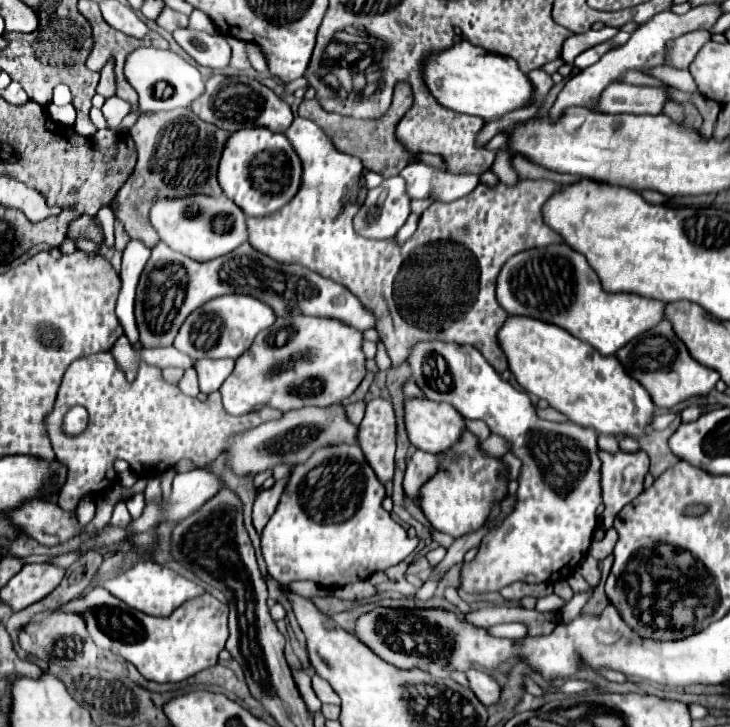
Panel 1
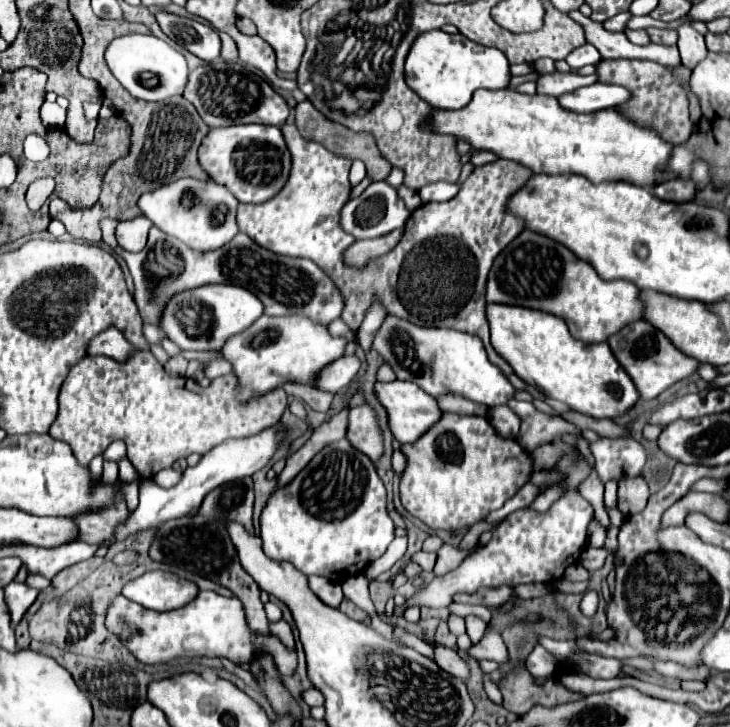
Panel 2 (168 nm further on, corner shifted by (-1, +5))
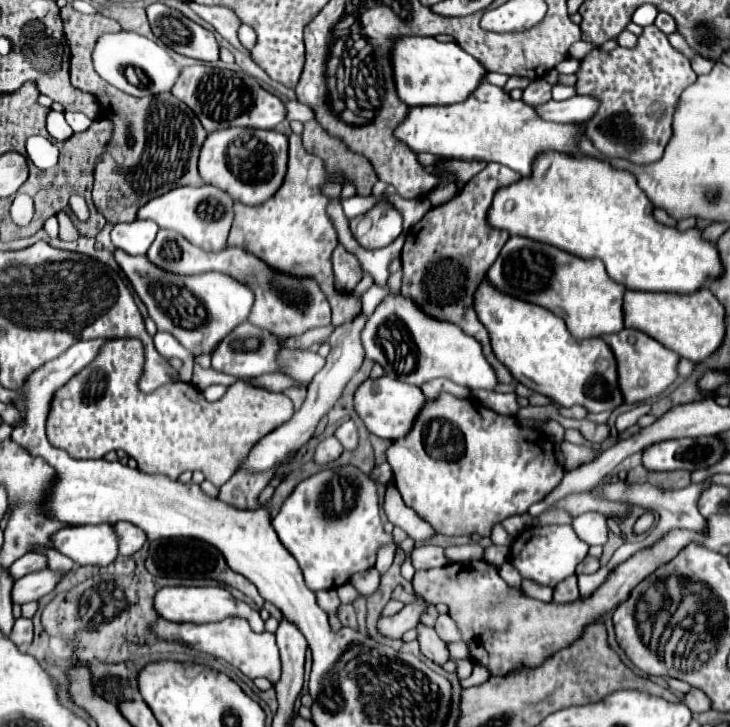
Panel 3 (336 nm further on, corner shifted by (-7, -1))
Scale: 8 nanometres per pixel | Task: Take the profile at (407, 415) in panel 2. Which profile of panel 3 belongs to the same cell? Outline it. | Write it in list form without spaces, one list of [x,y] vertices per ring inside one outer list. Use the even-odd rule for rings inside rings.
[[[387,375],[381,379],[367,379],[355,391],[355,409],[365,421],[367,429],[373,435],[379,435],[391,441],[397,441],[399,437],[407,437],[407,433],[411,433],[411,425],[415,425],[415,417],[419,409],[423,409],[423,403],[427,403],[427,397],[419,387],[389,379]]]

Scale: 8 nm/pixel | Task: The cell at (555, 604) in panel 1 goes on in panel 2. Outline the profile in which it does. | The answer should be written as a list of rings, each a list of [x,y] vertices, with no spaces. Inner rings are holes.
[[[581,563],[569,565],[564,573],[564,578],[571,582],[581,582],[589,579],[589,572]]]

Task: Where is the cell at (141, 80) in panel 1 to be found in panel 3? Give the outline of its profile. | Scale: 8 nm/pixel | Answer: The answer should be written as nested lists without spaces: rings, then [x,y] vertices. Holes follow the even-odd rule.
[[[119,31],[119,33],[107,33],[103,35],[93,51],[93,63],[95,63],[95,71],[111,85],[115,85],[117,89],[133,95],[133,97],[145,97],[149,93],[159,95],[159,93],[167,93],[173,89],[175,79],[179,79],[181,67],[177,65],[177,61],[167,53],[165,47],[157,45],[155,41],[133,33],[133,31]],[[127,67],[137,67],[141,69],[147,77],[149,77],[149,85],[147,87],[135,87],[129,83],[129,79],[125,77],[125,69]]]

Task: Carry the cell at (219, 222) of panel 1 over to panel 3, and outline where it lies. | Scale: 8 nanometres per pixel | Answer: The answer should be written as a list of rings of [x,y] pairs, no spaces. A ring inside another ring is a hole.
[[[203,185],[203,187],[177,187],[161,197],[151,199],[137,213],[139,219],[151,219],[161,229],[171,229],[203,251],[221,251],[227,247],[229,229],[233,223],[233,199],[219,187]]]

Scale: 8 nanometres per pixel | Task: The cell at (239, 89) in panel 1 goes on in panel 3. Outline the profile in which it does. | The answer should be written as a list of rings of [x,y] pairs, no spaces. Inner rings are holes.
[[[207,65],[185,67],[171,93],[195,111],[207,133],[225,127],[275,129],[277,123],[287,119],[285,103],[279,97],[265,91],[253,77],[249,77],[243,71],[233,73],[227,69],[215,69]]]

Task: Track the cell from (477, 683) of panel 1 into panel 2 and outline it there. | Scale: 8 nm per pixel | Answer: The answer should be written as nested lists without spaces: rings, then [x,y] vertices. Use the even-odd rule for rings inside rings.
[[[435,643],[435,657],[433,659],[443,671],[449,671],[451,675],[455,675],[459,679],[465,679],[469,675],[465,661],[461,659],[461,655],[455,649],[449,649],[441,643]]]

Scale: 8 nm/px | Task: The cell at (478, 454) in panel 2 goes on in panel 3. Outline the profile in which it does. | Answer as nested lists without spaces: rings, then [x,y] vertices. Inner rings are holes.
[[[441,393],[439,399],[429,401],[429,403],[423,407],[423,411],[419,413],[417,423],[415,423],[415,427],[411,429],[411,433],[409,433],[407,437],[395,441],[395,443],[387,449],[387,461],[389,461],[389,465],[393,467],[395,487],[397,487],[397,491],[401,493],[403,501],[405,501],[411,509],[415,509],[415,513],[419,513],[419,517],[421,517],[423,521],[427,521],[429,525],[433,525],[435,533],[449,535],[449,537],[453,537],[453,535],[473,535],[473,533],[477,533],[477,535],[481,535],[481,537],[489,537],[489,535],[491,535],[491,529],[493,529],[497,523],[501,523],[503,519],[507,519],[507,517],[511,517],[511,515],[523,515],[523,513],[527,513],[527,509],[529,509],[533,503],[541,501],[555,485],[559,485],[559,481],[563,479],[563,469],[561,469],[561,467],[557,465],[557,461],[555,461],[555,449],[553,449],[553,447],[555,447],[555,443],[553,443],[543,431],[519,427],[517,421],[515,421],[515,417],[499,415],[499,413],[495,413],[495,411],[491,411],[491,409],[479,405],[479,403],[473,401],[473,399],[465,399],[465,401],[463,401],[463,399],[457,399],[457,397],[453,397],[453,395]]]

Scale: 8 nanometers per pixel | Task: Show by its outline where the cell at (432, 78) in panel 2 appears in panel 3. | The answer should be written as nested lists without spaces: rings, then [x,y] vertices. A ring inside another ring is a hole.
[[[403,37],[393,49],[397,93],[409,107],[463,103],[489,73],[481,61],[471,57],[459,43],[443,43],[435,37]]]

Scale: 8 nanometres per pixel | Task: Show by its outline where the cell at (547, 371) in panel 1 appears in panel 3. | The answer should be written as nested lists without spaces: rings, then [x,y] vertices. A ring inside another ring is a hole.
[[[487,281],[475,293],[475,311],[487,327],[497,359],[511,369],[511,375],[549,399],[559,407],[581,405],[589,413],[615,411],[623,405],[623,393],[617,379],[617,361],[603,339],[575,339],[565,327],[565,321],[551,311],[531,305],[509,295],[497,293]]]

